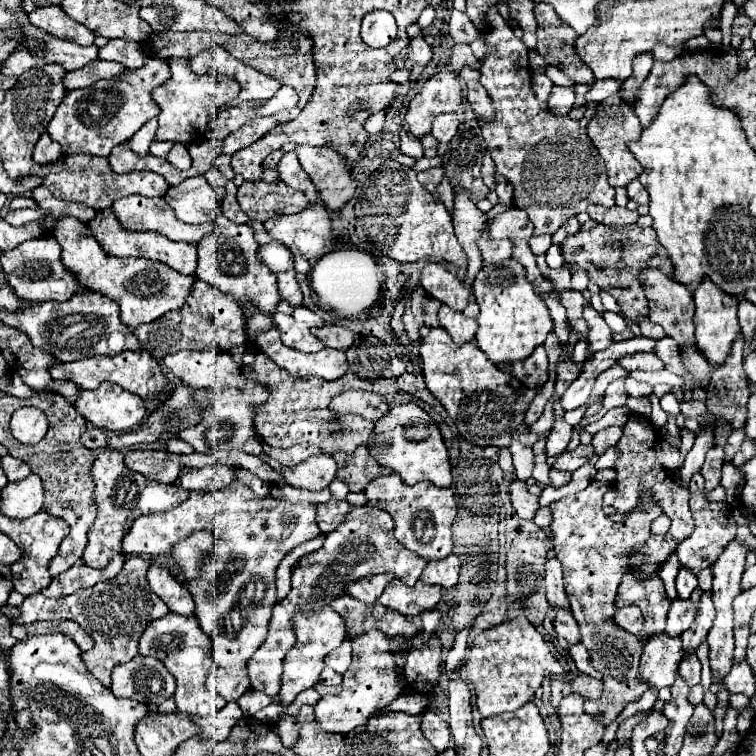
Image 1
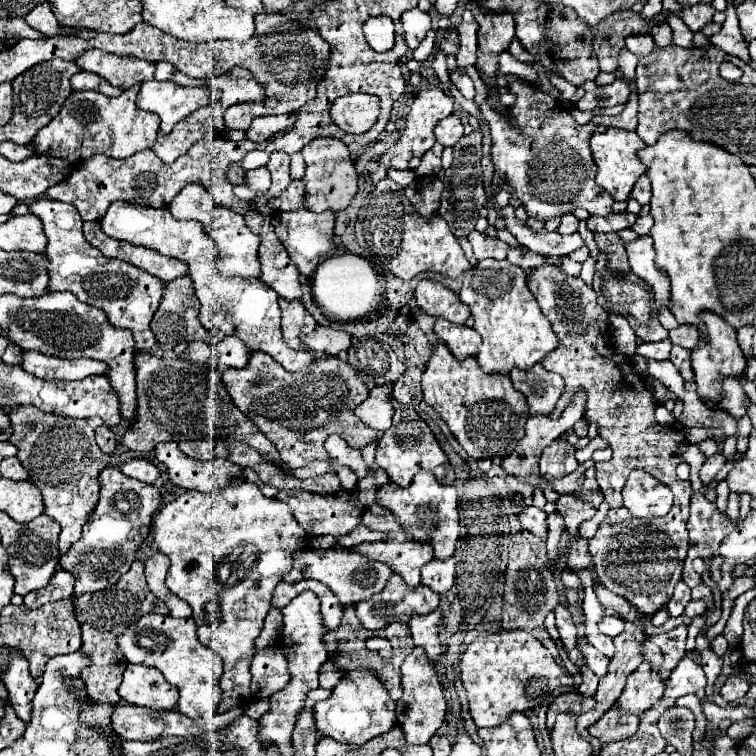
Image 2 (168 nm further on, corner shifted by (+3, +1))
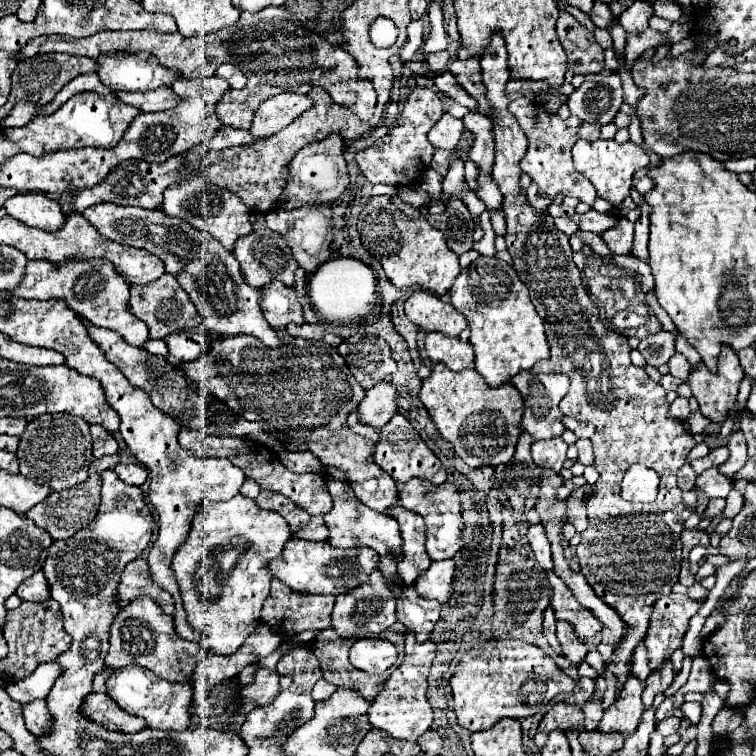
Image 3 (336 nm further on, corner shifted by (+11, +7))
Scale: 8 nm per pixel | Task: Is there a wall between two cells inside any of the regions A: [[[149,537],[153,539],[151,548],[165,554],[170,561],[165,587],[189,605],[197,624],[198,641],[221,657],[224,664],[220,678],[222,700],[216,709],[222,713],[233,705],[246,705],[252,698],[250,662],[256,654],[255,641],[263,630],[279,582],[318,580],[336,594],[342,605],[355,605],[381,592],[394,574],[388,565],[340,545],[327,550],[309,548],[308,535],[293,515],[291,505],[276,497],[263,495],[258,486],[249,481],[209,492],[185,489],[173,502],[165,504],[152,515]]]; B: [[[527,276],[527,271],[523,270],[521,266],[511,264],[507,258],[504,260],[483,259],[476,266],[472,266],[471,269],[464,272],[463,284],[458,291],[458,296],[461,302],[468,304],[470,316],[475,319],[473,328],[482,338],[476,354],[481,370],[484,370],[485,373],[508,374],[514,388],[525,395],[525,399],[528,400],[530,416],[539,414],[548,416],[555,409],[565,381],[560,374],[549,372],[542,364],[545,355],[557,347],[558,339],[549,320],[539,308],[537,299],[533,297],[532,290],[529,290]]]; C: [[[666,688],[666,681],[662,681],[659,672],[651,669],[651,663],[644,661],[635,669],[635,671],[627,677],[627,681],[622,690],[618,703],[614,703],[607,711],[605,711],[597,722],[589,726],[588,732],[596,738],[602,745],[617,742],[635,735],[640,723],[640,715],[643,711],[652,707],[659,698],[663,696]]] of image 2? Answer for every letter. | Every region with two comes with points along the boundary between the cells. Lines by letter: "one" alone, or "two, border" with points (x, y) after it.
A: two, border (308, 548), (298, 549), (291, 556), (291, 566), (283, 575), (282, 580)
B: two, border (541, 362), (537, 361), (531, 367), (525, 369), (513, 368), (508, 374)
C: two, border (618, 703), (618, 706), (625, 712), (639, 715)

